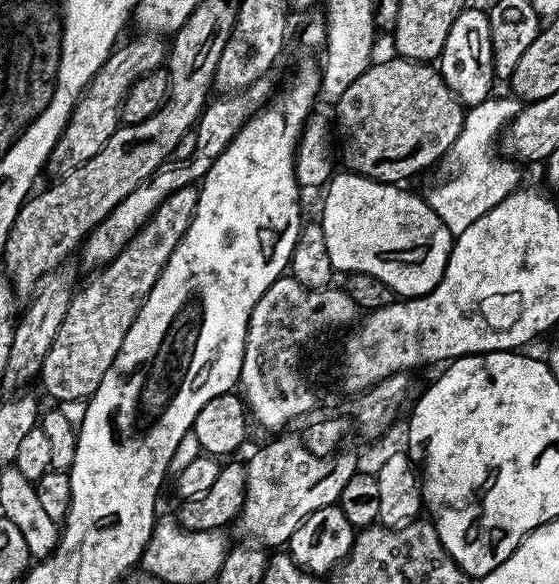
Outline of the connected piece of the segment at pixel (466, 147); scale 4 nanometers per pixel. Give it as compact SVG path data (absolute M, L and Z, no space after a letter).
M492 95L487 101L471 105L465 110L466 121L462 125L462 133L440 163L447 177L425 194L432 211L436 211L444 227L448 227L451 238L459 237L466 228L472 227L472 223L476 223L476 219L488 215L488 211L492 211L496 203L508 199L508 195L519 188L521 182L518 181L522 177L521 171L517 169L519 166L500 155L496 148L500 134L518 113L520 102L513 95L498 96Z

